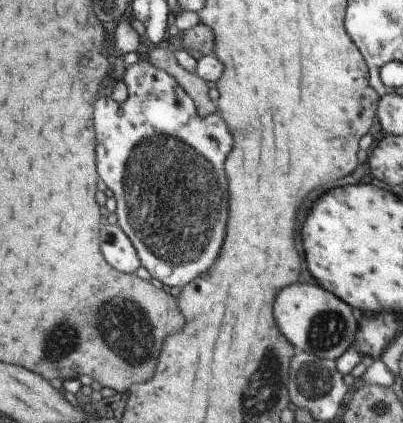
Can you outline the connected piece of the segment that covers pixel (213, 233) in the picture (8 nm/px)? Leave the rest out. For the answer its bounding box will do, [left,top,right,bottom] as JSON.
[97,62,231,287]

